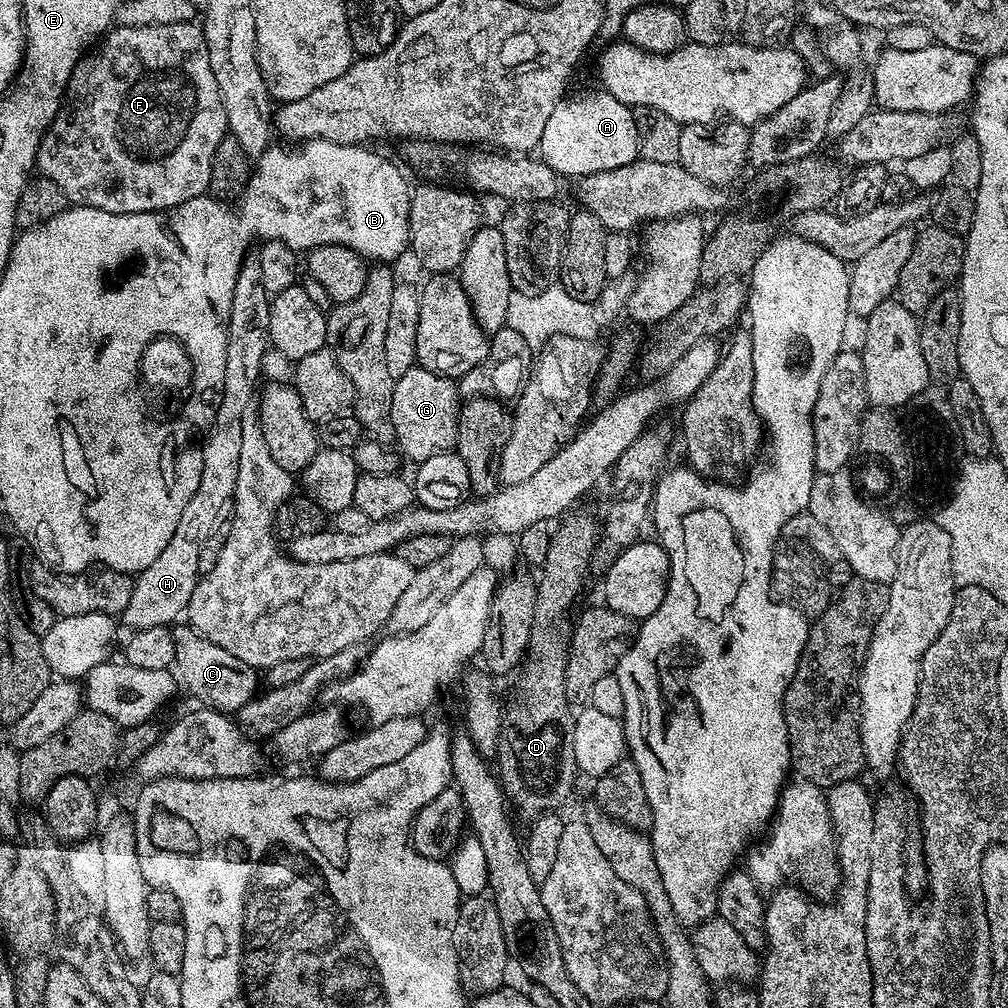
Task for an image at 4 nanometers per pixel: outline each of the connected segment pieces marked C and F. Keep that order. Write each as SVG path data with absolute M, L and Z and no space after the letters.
M180 622L172 628L174 638L174 665L179 679L197 696L201 705L214 708L225 714L235 714L246 702L250 702L257 695L257 669L250 667L242 658L234 658L230 650L222 650L214 642L201 636L191 624Z
M196 22L171 24L170 26L134 26L129 23L125 28L113 27L99 41L98 47L85 54L72 68L72 73L64 89L64 102L38 146L36 168L39 175L45 176L47 180L54 182L54 186L58 186L58 190L62 190L65 201L69 205L97 208L114 214L164 212L167 208L173 208L182 202L190 202L190 198L198 198L208 192L214 150L218 150L218 142L222 142L222 138L226 135L229 135L226 110L223 109L222 97L214 78L214 70L210 66L210 50L207 49L201 25Z

